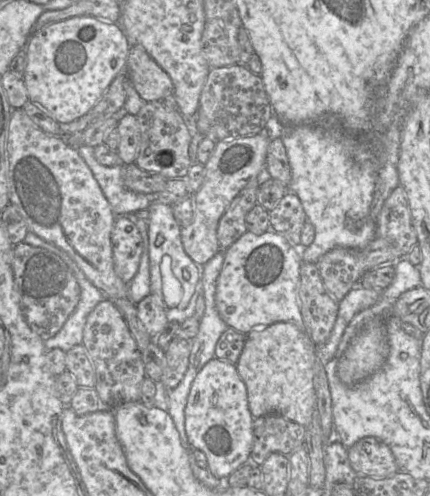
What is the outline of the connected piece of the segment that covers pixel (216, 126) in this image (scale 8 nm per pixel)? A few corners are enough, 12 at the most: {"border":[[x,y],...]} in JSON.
{"border":[[210,69],[196,114],[205,137],[260,133],[274,113],[261,76]]}

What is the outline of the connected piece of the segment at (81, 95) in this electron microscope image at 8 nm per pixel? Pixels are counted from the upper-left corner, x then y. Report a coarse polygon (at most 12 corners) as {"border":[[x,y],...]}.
{"border":[[73,16],[33,32],[23,80],[59,124],[89,113],[130,46]]}

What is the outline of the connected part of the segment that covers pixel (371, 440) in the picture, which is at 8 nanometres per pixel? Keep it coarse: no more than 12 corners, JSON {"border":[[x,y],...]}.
{"border":[[364,437],[348,449],[358,475],[399,471],[390,447]]}

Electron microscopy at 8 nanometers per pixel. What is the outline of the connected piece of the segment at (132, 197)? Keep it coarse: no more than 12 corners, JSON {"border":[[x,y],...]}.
{"border":[[94,147],[77,151],[116,216],[148,209],[146,194],[123,182],[125,165],[100,164]]}

